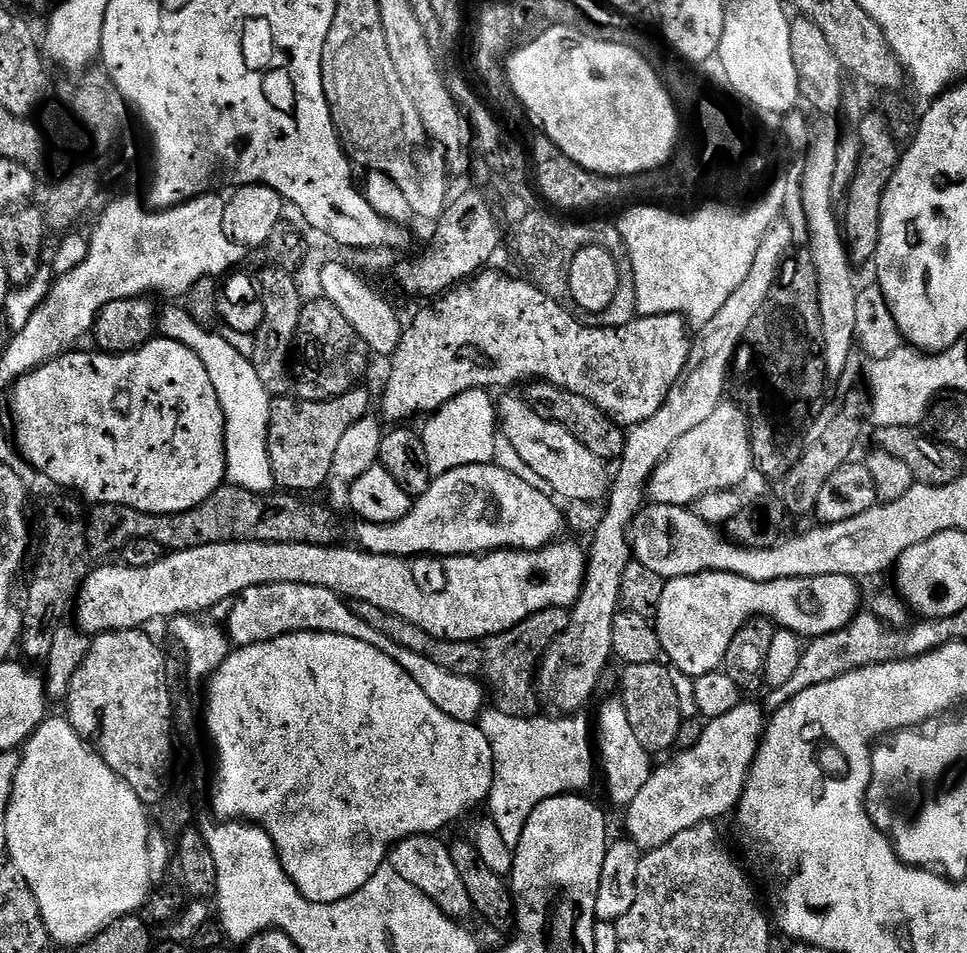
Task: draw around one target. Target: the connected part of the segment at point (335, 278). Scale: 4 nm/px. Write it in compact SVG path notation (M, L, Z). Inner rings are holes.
M330 260L322 272L324 298L331 301L336 309L343 314L346 322L354 326L354 330L368 343L373 353L395 352L400 344L402 323L396 317L395 310L376 292L374 292L361 273L344 265L340 260Z

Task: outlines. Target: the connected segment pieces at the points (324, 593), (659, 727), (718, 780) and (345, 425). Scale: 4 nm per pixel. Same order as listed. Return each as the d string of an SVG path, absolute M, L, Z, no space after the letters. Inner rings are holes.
M267 584L251 587L241 592L232 605L232 612L226 624L229 639L239 647L257 643L268 643L282 636L295 634L319 634L355 638L366 642L387 657L393 658L420 686L423 693L444 711L456 714L464 723L473 723L483 709L484 698L475 679L459 676L424 655L415 654L398 646L392 639L375 631L361 616L347 604L343 597L324 587L310 587L308 584Z
M660 662L627 665L623 669L624 677L620 680L618 692L619 699L626 706L626 718L630 718L630 727L649 754L674 747L680 736L680 692L676 689L677 677L662 665Z
M741 702L730 714L722 718L714 718L705 723L704 733L700 741L693 748L685 750L681 756L673 758L669 764L664 764L653 771L650 782L642 786L642 794L634 798L634 802L627 805L628 832L627 835L637 848L651 850L661 848L674 834L682 834L682 830L690 830L699 824L719 821L719 816L724 816L733 811L740 802L740 796L748 785L748 776L756 764L756 755L760 753L761 743L766 735L766 716L756 704Z
M351 392L338 397L336 400L324 400L318 403L302 400L290 396L277 397L272 403L271 424L268 433L272 435L272 454L274 465L272 471L276 476L276 483L288 490L312 490L324 482L327 483L331 475L334 453L342 442L344 434L350 426L367 415L368 402L357 393ZM306 470L308 478L297 478L298 471Z

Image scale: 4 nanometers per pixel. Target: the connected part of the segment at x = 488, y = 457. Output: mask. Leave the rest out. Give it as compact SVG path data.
M482 388L463 392L427 417L428 425L422 428L422 439L428 468L433 474L465 468L471 464L491 464L497 459L498 408L488 396L491 395Z

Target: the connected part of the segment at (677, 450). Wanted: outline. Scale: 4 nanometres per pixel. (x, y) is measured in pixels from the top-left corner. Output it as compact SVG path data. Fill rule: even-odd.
M729 402L721 403L714 410L714 414L711 414L710 418L707 418L706 422L703 422L694 429L688 436L684 436L679 444L657 465L656 471L647 483L646 491L647 495L655 503L688 506L688 498L690 496L694 497L694 494L698 494L698 492L702 493L702 490L706 490L706 488L712 491L712 486L716 486L720 482L720 478L718 478L718 462L722 464L724 458L726 458L726 478L730 474L730 482L737 480L740 484L740 478L750 478L753 475L752 454L754 454L754 444L746 444L746 426L744 426L744 419L746 418L742 418L740 407L741 405L736 402L733 404L729 404Z

